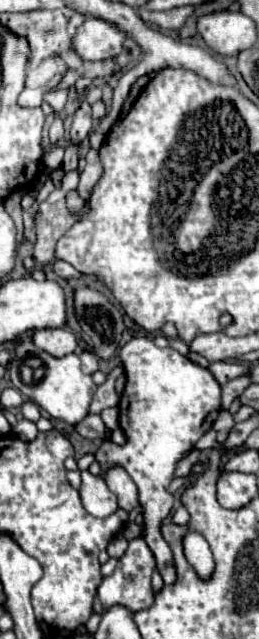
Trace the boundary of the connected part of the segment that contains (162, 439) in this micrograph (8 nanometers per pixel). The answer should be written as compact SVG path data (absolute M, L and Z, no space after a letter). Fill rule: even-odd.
M147 337L127 341L119 357L125 367L125 389L119 399L119 427L125 433L125 443L117 445L113 441L103 441L95 459L103 471L119 465L131 475L145 517L143 541L153 551L157 571L165 585L173 585L177 581L177 567L173 563L173 551L161 535L161 523L173 511L175 501L169 485L177 465L217 419L221 409L221 387L209 369L193 363L171 347L157 347L153 339Z

